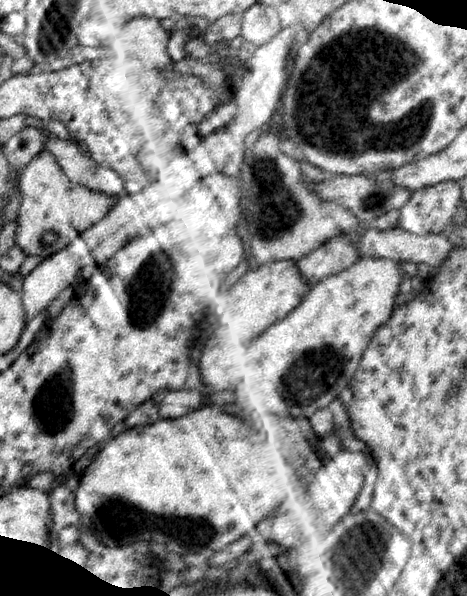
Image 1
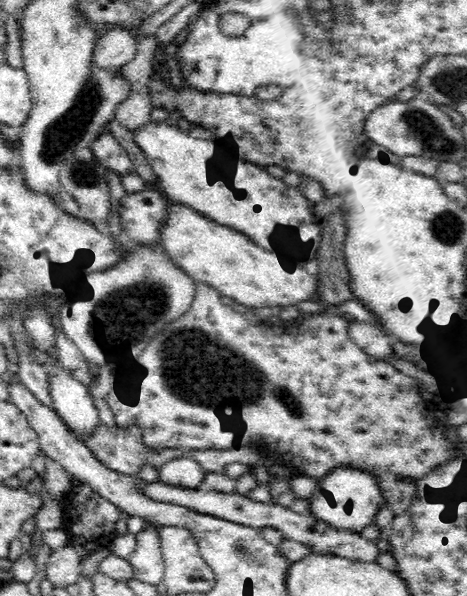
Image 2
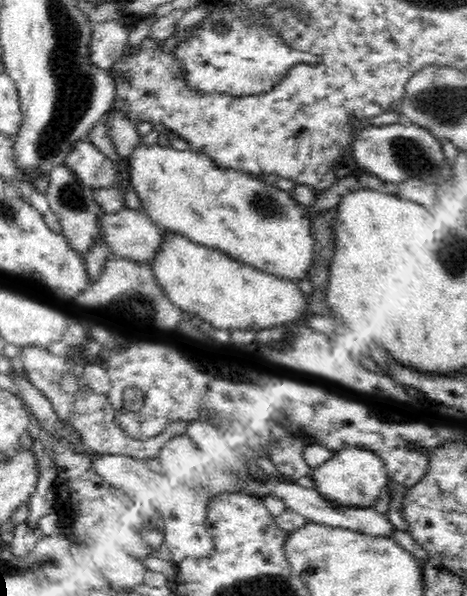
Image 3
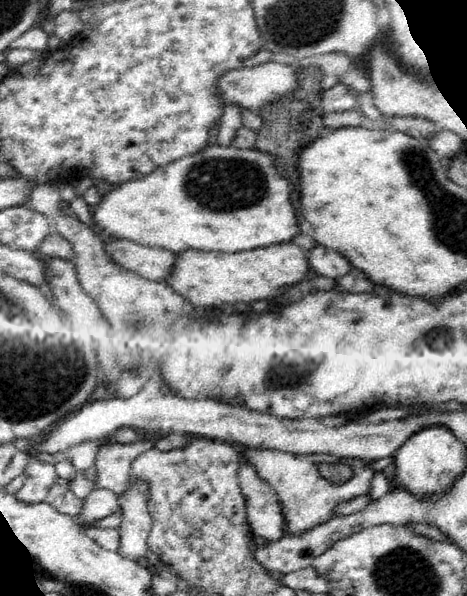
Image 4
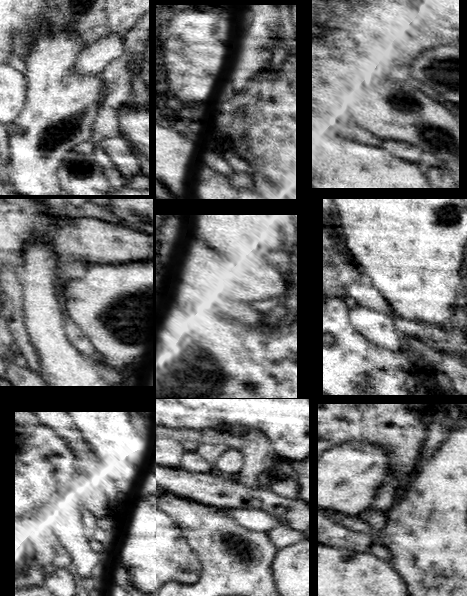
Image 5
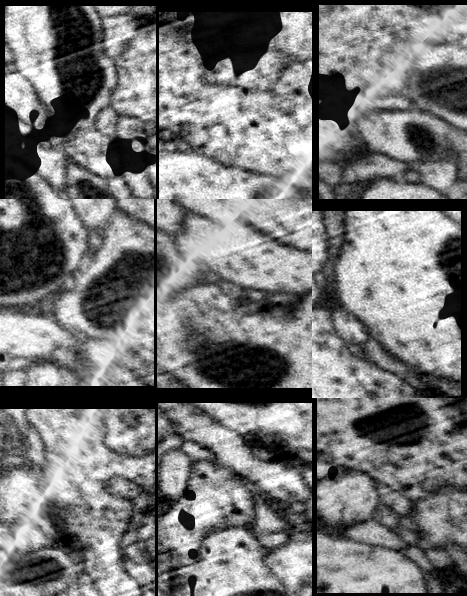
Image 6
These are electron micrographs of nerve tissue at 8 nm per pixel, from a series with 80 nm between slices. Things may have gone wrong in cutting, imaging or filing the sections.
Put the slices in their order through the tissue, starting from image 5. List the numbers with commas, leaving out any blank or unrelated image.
5, 2, 3, 6, 1, 4

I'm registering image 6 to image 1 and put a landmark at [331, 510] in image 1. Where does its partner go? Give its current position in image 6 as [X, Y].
[414, 128]

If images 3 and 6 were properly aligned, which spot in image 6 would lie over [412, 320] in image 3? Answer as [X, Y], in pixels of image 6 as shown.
[413, 314]

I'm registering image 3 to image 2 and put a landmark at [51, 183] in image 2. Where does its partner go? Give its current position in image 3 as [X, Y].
[34, 201]

